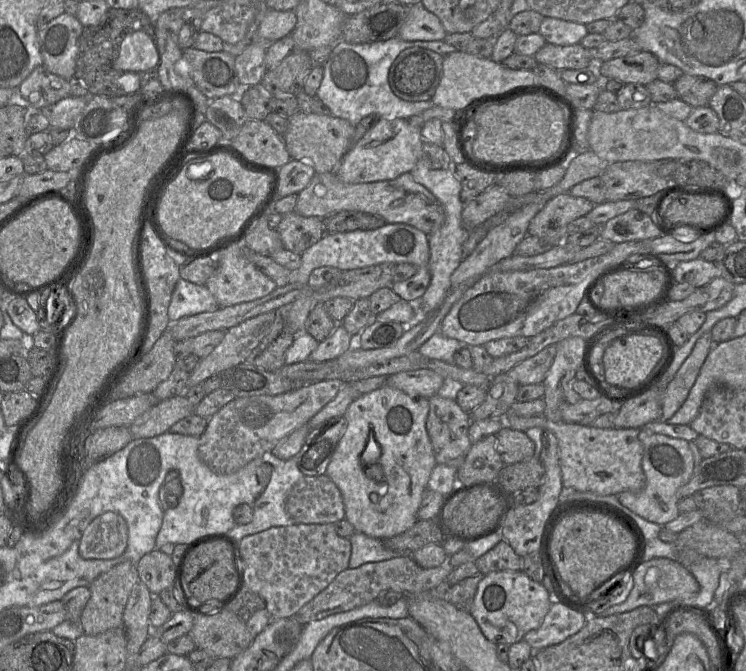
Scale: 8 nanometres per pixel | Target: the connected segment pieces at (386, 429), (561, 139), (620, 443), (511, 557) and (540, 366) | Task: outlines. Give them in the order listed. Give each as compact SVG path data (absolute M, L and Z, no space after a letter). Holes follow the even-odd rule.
M387 385L379 389L373 390L367 394L359 396L348 406L345 414L343 415L347 421L347 428L335 449L330 463L327 466L325 475L327 475L340 490L345 509L345 520L347 520L350 524L353 525L356 533L362 533L375 539L385 540L387 538L396 536L409 530L418 521L417 512L419 510L423 494L424 491L427 489L427 483L430 478L431 472L437 464L433 452L433 447L426 430L426 420L428 412L429 401L427 398L419 397L415 400L412 399L405 392L393 387L389 387ZM370 433L372 434L374 440L377 442L381 450L381 455L379 458L380 469L369 470L369 473L366 473L365 468L361 465L361 454L366 447Z
M542 94L522 95L504 103L488 103L475 114L478 134L470 152L479 159L498 164L544 161L565 151L570 119L571 112L563 104Z
M508 413L504 417L504 426L523 432L532 427L539 427L555 435L558 441L561 477L565 490L592 492L598 495L618 495L622 492L640 492L645 486L645 474L641 466L642 445L638 439L639 429L637 428L602 429L563 421L553 422L544 415L522 417L508 415Z
M503 539L495 547L476 559L479 571L486 575L495 571L522 571L523 557Z
M549 345L521 363L514 366L507 374L520 386L541 384L550 369L557 346Z

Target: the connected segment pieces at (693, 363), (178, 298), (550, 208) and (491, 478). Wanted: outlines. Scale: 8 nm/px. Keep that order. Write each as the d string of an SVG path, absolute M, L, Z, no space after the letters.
M708 332L695 344L691 354L665 388L660 420L668 421L683 405L713 347L712 334Z
M180 278L168 308L171 323L202 312L217 310L218 302L206 285L198 285Z
M569 192L548 200L532 218L527 234L548 241L552 246L566 241L568 225L573 220L585 216L595 204L584 197L576 197Z
M489 435L472 443L464 462L456 470L459 484L496 484L496 479L504 467L496 450L496 435Z

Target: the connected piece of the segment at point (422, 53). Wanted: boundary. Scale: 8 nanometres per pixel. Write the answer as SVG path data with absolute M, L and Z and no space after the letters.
M421 47L403 50L388 74L393 93L408 102L429 101L442 77L444 56Z

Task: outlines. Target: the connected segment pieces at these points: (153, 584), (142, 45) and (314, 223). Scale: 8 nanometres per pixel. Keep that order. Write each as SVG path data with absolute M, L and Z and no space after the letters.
M154 549L139 559L136 568L139 582L144 583L152 595L169 588L176 591L179 567L166 553Z
M145 33L128 34L121 42L119 53L113 63L118 71L149 73L159 63L156 45Z
M294 211L281 215L282 219L276 231L284 248L297 255L301 255L327 233L319 217L304 217Z

